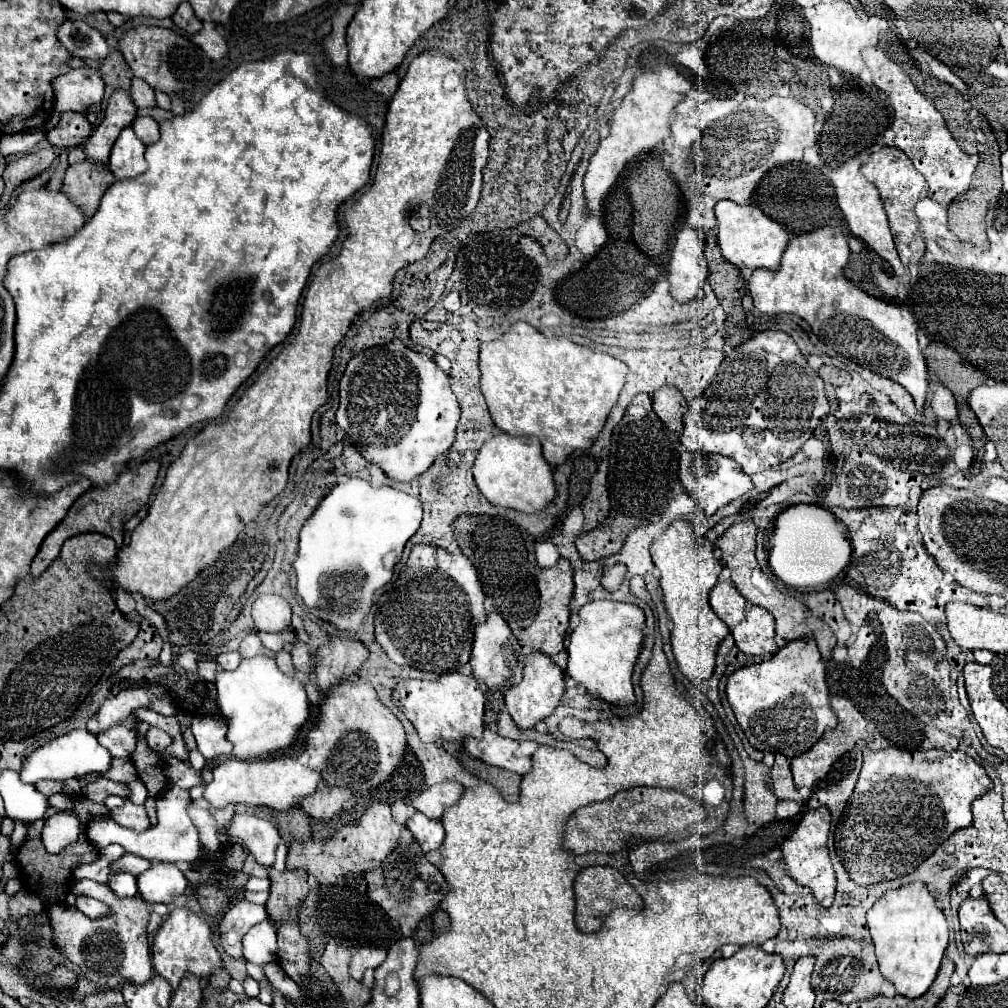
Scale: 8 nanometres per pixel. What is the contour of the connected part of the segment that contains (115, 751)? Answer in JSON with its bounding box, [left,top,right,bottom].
[98,715,138,759]

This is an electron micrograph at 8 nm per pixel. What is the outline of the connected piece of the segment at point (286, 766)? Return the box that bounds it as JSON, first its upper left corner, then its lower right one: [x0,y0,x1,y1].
[204,755,320,811]

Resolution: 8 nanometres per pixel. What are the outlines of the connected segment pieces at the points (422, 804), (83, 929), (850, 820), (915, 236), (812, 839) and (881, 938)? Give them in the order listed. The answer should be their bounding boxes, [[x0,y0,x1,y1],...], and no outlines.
[[412,781,464,819],[50,879,152,989],[834,747,990,883],[862,145,928,265],[782,807,836,909],[868,883,948,999]]

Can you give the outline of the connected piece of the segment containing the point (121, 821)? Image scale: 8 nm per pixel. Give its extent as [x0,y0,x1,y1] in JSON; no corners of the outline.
[110,801,150,831]

